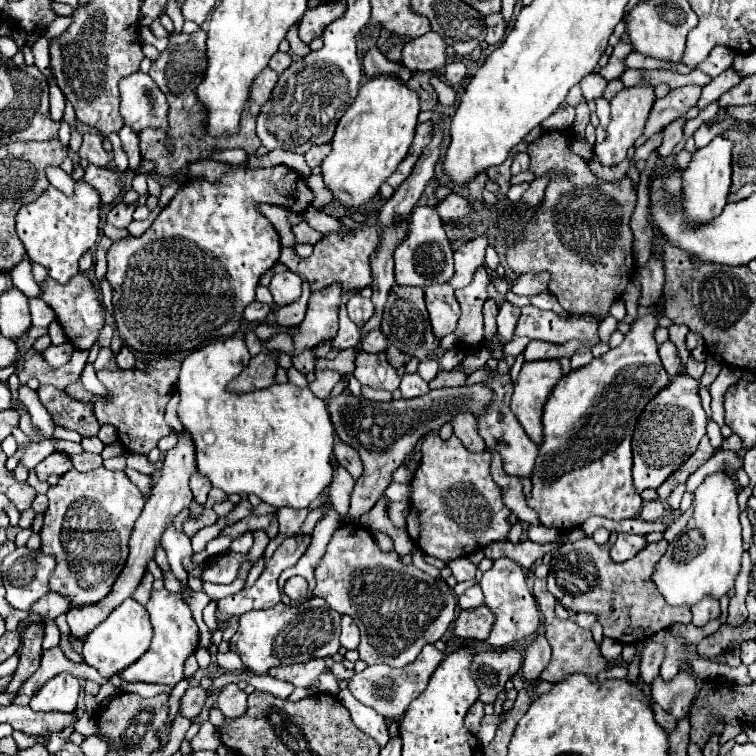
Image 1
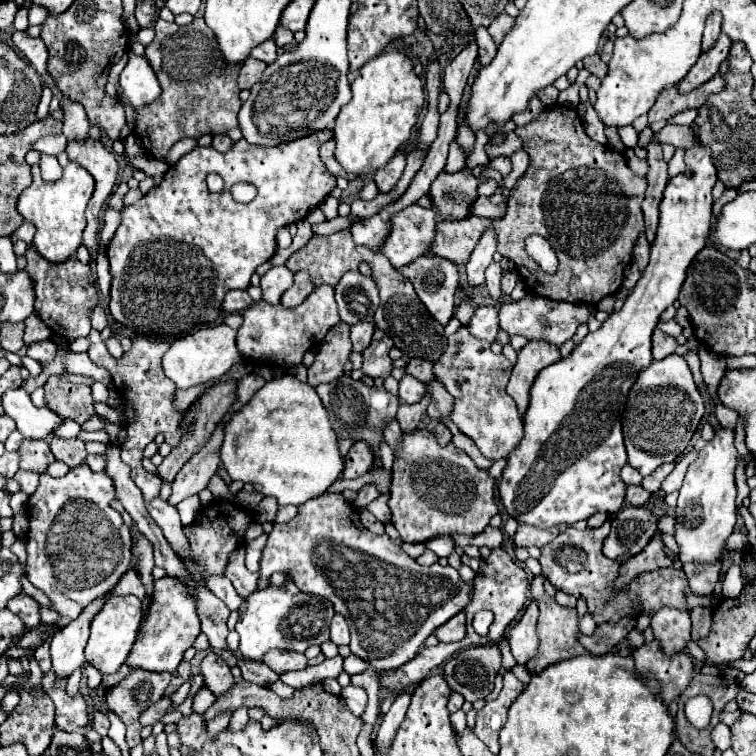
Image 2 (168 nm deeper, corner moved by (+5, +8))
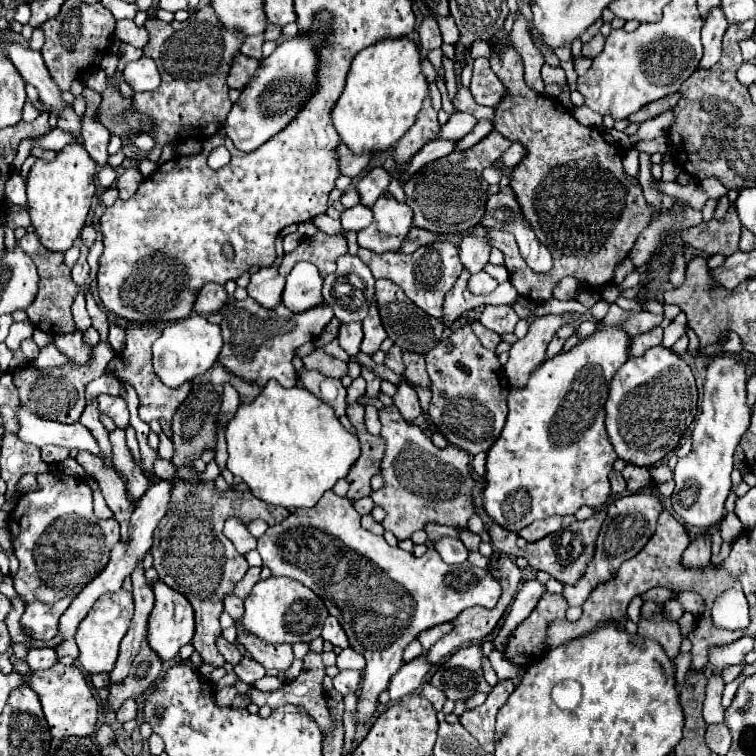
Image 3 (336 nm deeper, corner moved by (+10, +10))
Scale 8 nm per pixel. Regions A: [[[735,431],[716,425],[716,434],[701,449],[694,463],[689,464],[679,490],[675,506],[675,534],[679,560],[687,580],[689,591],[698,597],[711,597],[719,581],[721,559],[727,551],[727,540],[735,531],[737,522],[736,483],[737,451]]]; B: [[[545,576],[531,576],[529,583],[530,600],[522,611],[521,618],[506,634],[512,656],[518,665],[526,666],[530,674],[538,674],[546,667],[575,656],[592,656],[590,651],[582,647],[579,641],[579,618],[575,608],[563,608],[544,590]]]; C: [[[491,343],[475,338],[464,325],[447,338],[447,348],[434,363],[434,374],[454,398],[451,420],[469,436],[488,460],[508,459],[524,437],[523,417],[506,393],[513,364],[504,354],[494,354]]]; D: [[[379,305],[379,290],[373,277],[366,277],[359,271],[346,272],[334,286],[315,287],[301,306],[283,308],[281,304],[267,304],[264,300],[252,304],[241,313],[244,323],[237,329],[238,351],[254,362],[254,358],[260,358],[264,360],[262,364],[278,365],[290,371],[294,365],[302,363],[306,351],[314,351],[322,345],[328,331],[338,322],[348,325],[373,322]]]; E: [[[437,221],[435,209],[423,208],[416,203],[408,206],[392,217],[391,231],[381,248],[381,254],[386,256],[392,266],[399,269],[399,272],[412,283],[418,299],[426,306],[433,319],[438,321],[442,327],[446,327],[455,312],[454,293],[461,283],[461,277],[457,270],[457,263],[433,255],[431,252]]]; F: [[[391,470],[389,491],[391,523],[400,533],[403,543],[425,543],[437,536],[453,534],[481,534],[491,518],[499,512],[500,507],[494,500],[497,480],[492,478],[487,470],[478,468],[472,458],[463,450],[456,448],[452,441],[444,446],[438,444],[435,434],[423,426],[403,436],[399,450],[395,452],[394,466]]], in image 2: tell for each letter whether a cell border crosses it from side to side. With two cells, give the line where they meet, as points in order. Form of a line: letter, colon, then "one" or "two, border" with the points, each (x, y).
A: two, border (720, 563), (685, 563), (682, 566)
B: two, border (530, 599), (537, 603), (536, 628), (539, 643), (535, 656), (525, 665)
C: one
D: two, border (333, 286), (335, 304), (340, 320)
E: two, border (432, 255), (419, 257), (399, 269)
F: one

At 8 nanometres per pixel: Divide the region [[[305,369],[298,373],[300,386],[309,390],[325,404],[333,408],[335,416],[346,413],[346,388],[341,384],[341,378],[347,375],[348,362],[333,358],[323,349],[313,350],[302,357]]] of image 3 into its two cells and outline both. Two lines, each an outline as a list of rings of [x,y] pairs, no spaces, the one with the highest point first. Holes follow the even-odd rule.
[[[323,349],[313,350],[307,356],[303,356],[302,361],[306,370],[320,372],[320,374],[328,376],[328,378],[341,379],[348,372],[348,362],[333,358],[331,354],[328,354]]]
[[[302,369],[298,373],[298,381],[300,386],[309,390],[310,394],[314,394],[322,402],[329,404],[333,408],[335,416],[345,415],[348,406],[346,404],[347,391],[340,379],[328,378],[320,372]]]

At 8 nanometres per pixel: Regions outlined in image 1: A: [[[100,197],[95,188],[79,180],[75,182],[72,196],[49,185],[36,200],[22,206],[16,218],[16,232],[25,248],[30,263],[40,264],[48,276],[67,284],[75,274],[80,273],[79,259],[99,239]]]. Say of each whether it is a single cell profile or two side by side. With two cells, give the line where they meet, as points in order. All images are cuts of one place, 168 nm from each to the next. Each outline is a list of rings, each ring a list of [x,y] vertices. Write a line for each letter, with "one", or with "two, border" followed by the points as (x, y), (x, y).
A: one

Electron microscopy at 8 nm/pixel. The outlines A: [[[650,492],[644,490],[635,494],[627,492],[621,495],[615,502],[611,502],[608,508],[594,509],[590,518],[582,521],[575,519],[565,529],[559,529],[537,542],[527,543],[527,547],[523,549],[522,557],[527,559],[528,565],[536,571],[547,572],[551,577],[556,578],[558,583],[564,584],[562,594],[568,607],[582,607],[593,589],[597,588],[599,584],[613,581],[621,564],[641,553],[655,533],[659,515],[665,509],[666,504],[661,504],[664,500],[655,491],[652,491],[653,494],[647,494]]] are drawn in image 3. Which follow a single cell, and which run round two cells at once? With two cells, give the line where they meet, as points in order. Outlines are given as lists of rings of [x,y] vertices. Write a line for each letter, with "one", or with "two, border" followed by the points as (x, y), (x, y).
A: two, border (605, 508), (605, 517), (595, 540), (592, 557), (580, 576), (573, 583), (564, 585)

